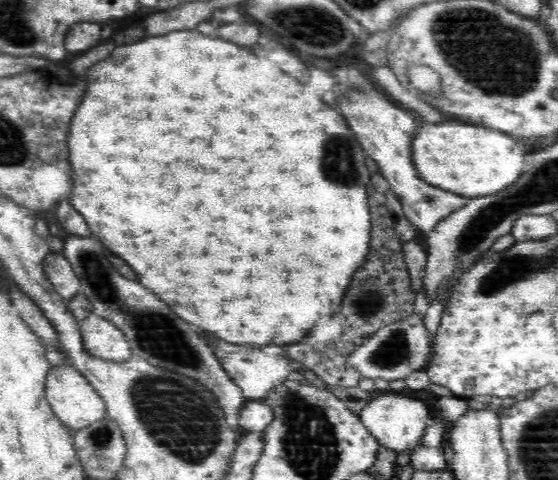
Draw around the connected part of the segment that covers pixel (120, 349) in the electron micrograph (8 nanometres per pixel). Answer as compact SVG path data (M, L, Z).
M91 313L81 321L80 330L89 353L109 361L132 357L125 334L111 321Z

